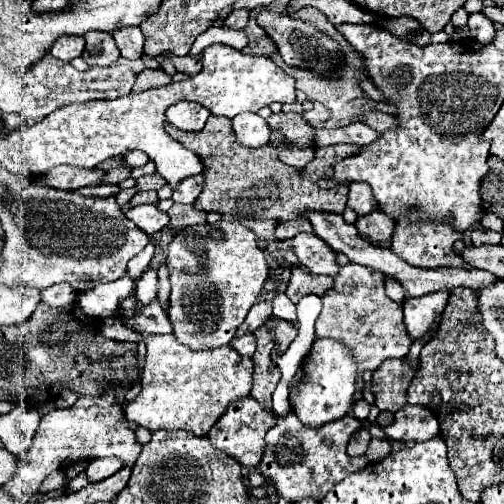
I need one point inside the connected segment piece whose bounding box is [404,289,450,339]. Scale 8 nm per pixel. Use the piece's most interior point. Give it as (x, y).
(419, 314)

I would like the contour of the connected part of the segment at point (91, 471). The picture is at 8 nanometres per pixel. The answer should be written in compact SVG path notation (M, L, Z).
M96 459L88 465L86 469L86 475L90 481L102 481L114 473L118 473L120 469L124 467L124 461L122 459Z

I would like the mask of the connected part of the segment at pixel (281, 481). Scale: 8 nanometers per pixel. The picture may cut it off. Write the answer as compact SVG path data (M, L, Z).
M294 413L278 417L276 427L268 431L268 451L260 463L260 473L272 481L276 493L288 501L300 501L304 497L324 499L324 495L350 473L364 469L370 461L366 457L346 455L346 443L352 433L360 429L360 421L346 415L336 423L328 423L320 431L312 431L296 419Z

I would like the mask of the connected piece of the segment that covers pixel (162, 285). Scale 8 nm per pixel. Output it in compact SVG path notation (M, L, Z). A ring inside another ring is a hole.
M162 265L160 269L158 269L158 279L160 279L160 283L158 283L158 301L162 303L162 307L166 307L168 309L168 301L170 301L170 281L168 281L168 269Z

